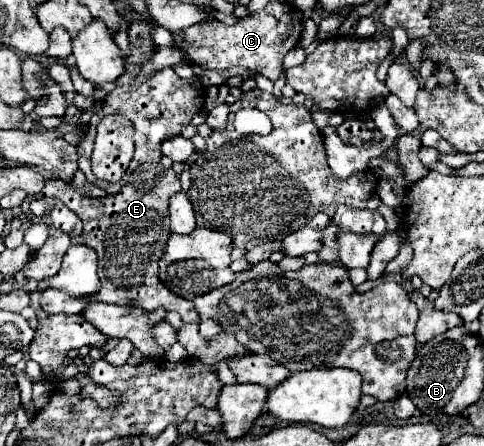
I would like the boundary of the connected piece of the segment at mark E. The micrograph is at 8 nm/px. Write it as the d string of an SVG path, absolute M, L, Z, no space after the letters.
M163 168L163 174L159 174L155 180L157 182L151 180L151 184L147 184L147 186L127 184L119 194L105 196L105 198L87 198L87 196L81 196L79 192L75 192L63 180L47 180L45 188L39 194L25 198L25 202L21 204L21 210L33 222L37 222L37 218L31 214L29 204L33 200L39 200L45 196L63 200L65 206L71 208L83 220L83 232L77 238L71 238L63 232L49 234L43 248L37 250L33 260L23 266L23 274L27 278L43 280L47 276L57 274L65 252L73 244L85 244L85 246L93 248L99 256L99 278L103 284L101 292L97 292L93 296L85 296L85 298L71 298L63 290L55 290L55 288L43 290L41 300L39 300L43 312L47 312L47 314L59 314L59 312L81 314L81 310L85 310L85 306L89 302L109 302L109 304L121 304L121 306L141 306L145 310L155 310L159 306L165 306L167 310L179 312L183 322L193 322L193 324L201 322L193 302L173 294L159 280L159 260L165 254L165 246L167 246L167 240L171 234L169 214L167 214L169 198L173 194L181 192L181 182L179 182L179 174L173 168Z

